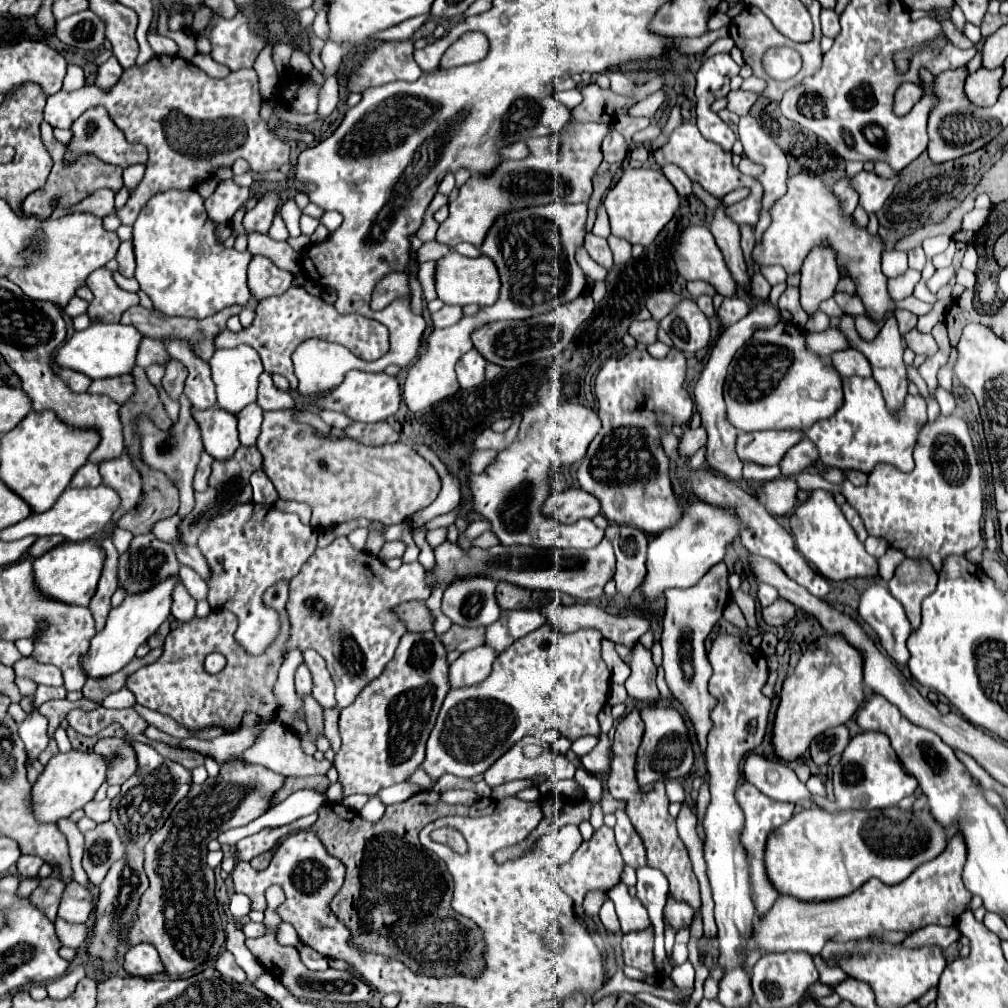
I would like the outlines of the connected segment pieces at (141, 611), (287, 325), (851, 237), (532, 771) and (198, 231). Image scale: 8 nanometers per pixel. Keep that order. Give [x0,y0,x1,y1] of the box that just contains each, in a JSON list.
[[84,577,180,677],[216,287,388,389],[752,173,894,321],[484,737,576,787],[132,189,252,319]]

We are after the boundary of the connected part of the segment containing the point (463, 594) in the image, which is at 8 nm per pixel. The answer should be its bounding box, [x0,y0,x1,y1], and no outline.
[442,577,500,627]

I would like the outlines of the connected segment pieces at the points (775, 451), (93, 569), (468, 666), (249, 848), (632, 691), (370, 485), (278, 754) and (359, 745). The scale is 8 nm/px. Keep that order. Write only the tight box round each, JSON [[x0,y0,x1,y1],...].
[[736,429,806,465],[34,539,104,605],[450,645,498,687],[234,813,318,861],[626,643,660,701],[258,407,440,529],[242,725,332,777],[334,631,448,795]]

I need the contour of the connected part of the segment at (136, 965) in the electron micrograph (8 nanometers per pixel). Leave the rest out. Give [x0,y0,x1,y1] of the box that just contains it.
[124,943,164,977]

